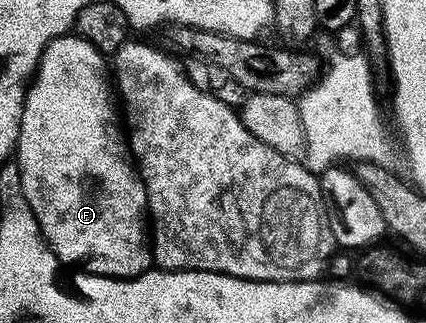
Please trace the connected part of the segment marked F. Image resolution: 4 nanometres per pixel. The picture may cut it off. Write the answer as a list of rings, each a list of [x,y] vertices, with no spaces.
[[[77,35],[50,38],[26,91],[16,164],[22,184],[20,192],[40,227],[42,238],[63,266],[81,267],[101,277],[133,279],[151,268],[152,241],[148,236],[146,188],[128,160],[128,145],[119,125],[119,114],[118,117],[114,114],[113,100],[108,61],[103,53]]]

